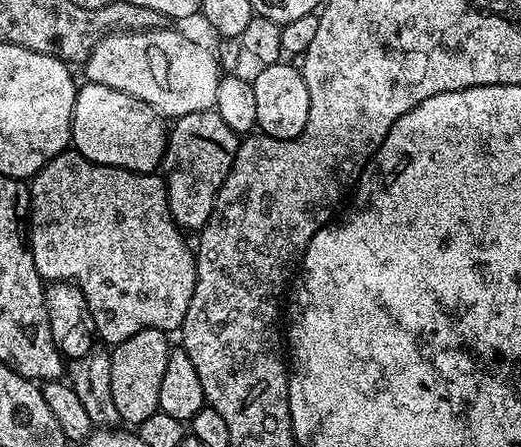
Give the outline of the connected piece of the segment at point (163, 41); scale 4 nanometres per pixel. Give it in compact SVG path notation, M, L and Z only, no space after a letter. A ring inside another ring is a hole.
M172 27L146 29L144 33L113 33L91 51L83 69L92 84L123 91L155 107L166 119L212 109L219 80L216 59L199 42L176 33Z

